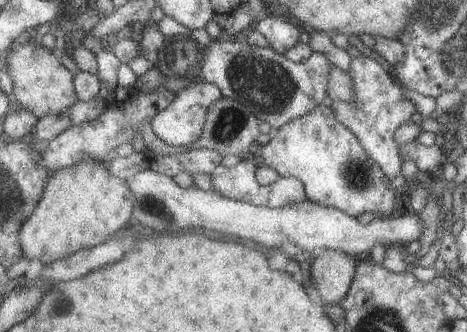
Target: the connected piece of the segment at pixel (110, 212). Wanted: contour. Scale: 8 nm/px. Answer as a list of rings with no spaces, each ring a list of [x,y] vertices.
[[[89,158],[48,175],[38,203],[17,235],[22,257],[36,258],[42,266],[53,263],[115,236],[113,232],[131,218],[132,200],[125,180],[110,175],[102,166],[107,159]]]

